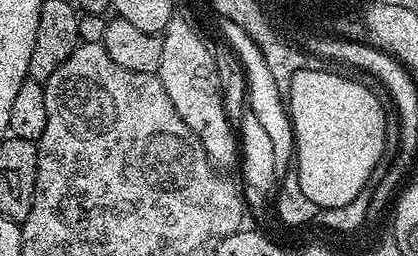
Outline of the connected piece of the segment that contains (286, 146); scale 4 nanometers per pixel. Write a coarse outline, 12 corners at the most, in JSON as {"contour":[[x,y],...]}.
{"contour":[[231,20],[218,27],[238,56],[247,107],[274,147],[283,179],[295,153],[287,103],[254,40]]}

